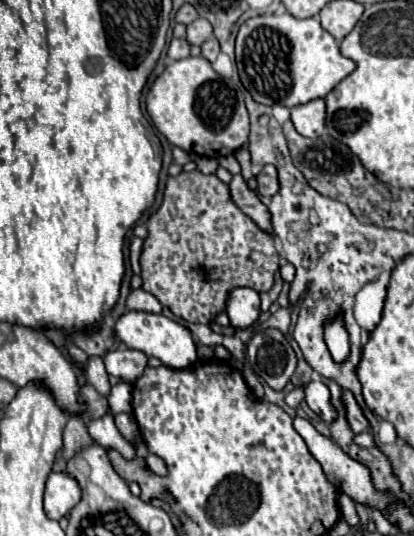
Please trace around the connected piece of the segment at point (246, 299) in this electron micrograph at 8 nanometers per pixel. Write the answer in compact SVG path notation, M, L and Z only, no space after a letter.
M248 286L232 288L226 300L226 314L234 328L248 328L254 324L260 314L258 292Z

